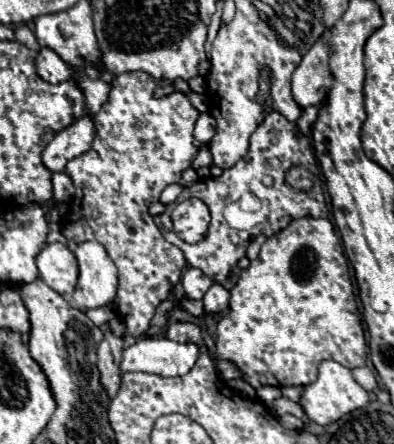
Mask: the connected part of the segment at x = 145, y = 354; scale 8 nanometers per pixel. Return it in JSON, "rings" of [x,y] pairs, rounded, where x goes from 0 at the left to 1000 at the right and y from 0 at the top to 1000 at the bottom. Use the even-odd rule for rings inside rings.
{"rings":[[[355,764],[315,786],[310,836],[365,836],[411,849],[472,845],[508,804],[497,773],[452,773],[437,764]]]}

